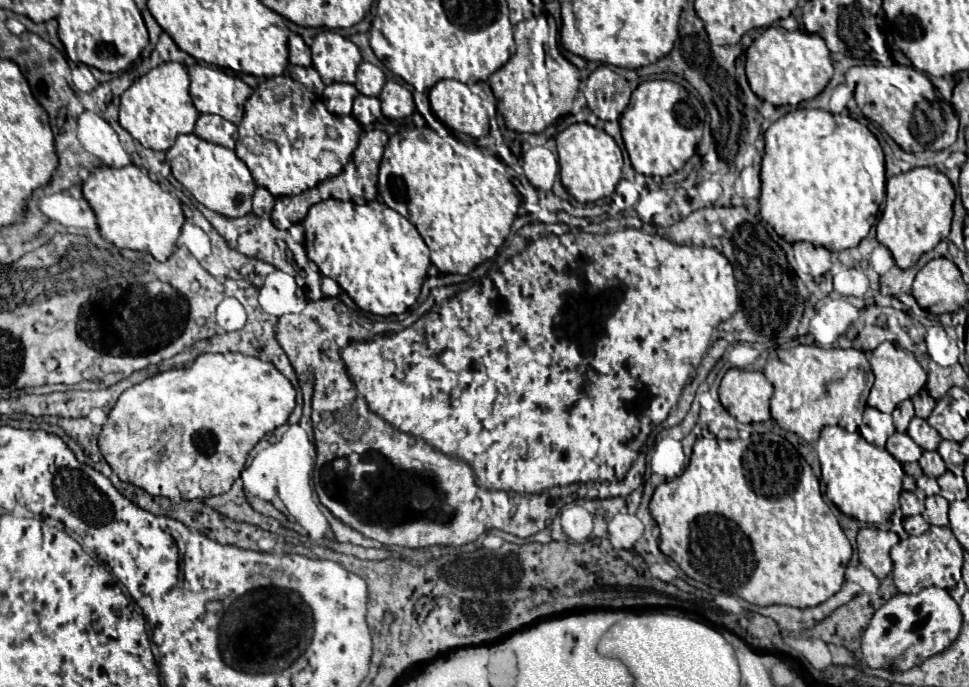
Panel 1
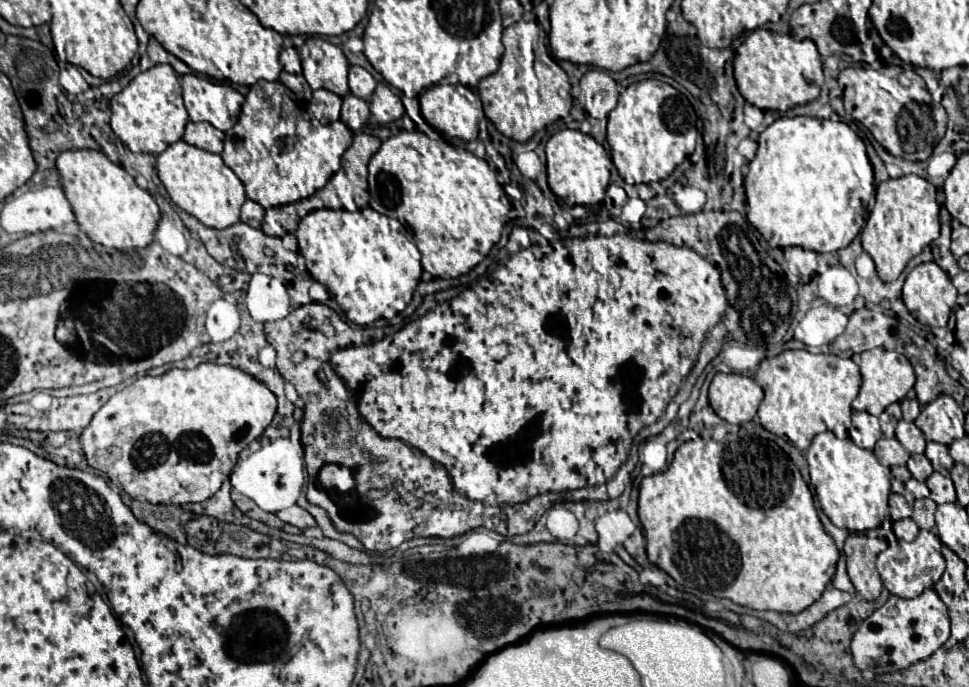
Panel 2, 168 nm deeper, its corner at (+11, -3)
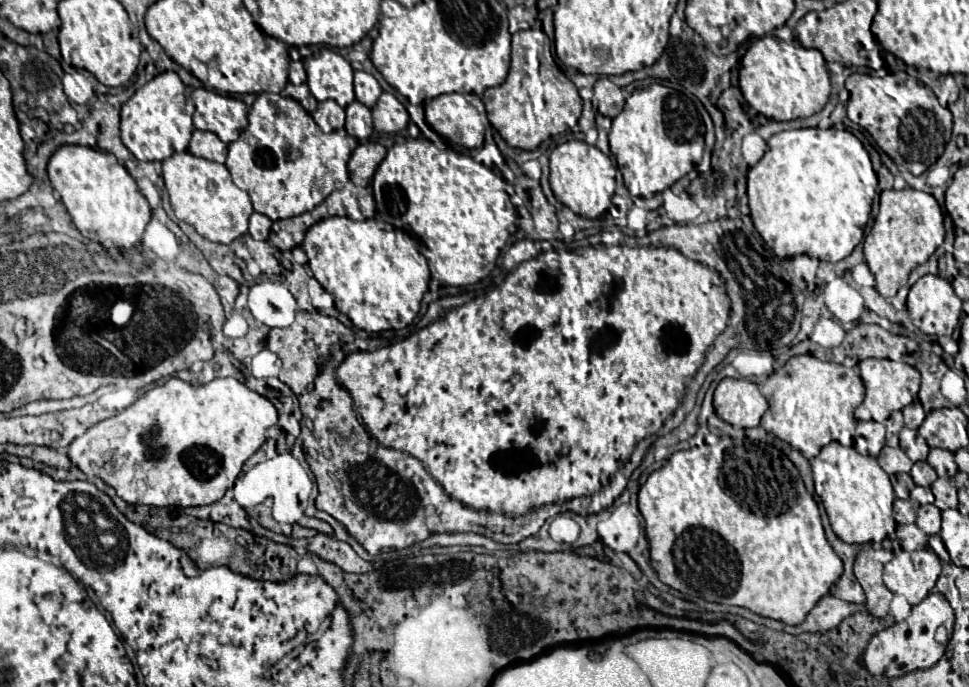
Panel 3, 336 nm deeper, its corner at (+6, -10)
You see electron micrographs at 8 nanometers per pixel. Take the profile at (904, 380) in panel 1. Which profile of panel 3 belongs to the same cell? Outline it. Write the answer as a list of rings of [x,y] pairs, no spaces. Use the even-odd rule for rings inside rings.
[[[868,358],[868,360],[862,360],[858,364],[858,368],[860,368],[862,382],[866,386],[866,398],[854,412],[854,417],[857,420],[874,420],[884,423],[884,420],[892,412],[902,410],[904,406],[908,406],[920,390],[920,372],[914,366],[908,366],[904,362]]]

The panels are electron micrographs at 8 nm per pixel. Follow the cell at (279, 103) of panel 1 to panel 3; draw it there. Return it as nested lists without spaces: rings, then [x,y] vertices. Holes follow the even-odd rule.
[[[262,92],[250,108],[248,128],[240,134],[236,142],[228,146],[226,168],[230,170],[232,182],[250,194],[254,210],[276,222],[310,212],[320,202],[324,202],[330,192],[342,188],[348,182],[348,160],[356,146],[358,140],[346,134],[346,130],[334,130],[330,134],[324,134],[312,120],[312,116],[294,98]]]

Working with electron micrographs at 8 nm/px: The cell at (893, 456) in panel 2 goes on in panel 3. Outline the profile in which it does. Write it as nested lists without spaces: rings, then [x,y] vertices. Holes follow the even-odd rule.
[[[884,446],[878,456],[878,464],[886,474],[898,474],[898,472],[910,472],[914,462],[904,454],[902,448]]]

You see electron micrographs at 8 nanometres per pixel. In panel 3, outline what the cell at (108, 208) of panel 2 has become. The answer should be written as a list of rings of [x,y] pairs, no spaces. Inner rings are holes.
[[[76,144],[58,146],[48,162],[48,178],[72,216],[74,226],[90,240],[100,242],[104,248],[120,250],[140,244],[140,236],[152,218],[152,210],[148,200],[140,194],[136,180],[114,154]]]

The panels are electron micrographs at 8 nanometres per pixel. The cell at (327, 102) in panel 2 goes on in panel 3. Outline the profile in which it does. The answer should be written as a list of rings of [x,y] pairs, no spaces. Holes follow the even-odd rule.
[[[320,102],[318,110],[312,114],[314,122],[320,126],[322,132],[332,132],[344,128],[344,110],[336,102]]]

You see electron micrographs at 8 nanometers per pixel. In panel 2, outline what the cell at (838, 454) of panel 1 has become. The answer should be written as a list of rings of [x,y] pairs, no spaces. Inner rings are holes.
[[[819,433],[813,437],[809,449],[807,449],[807,463],[809,463],[810,485],[815,487],[815,495],[821,503],[821,509],[825,515],[829,515],[831,523],[849,531],[867,531],[873,527],[879,527],[888,516],[888,499],[891,493],[891,473],[887,467],[883,467],[875,454],[869,449],[857,447],[850,437],[839,439],[831,433]]]

